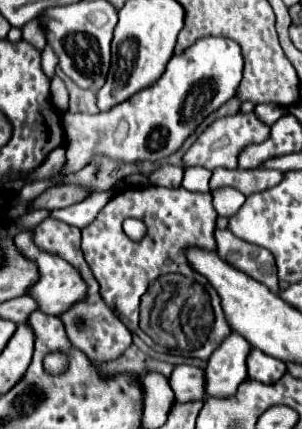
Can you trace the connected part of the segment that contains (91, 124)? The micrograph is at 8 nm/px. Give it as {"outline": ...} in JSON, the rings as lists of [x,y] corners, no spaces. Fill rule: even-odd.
{"outline":[[[32,19],[28,25],[22,27],[22,39],[36,45],[42,53],[42,71],[52,81],[52,103],[62,115],[62,127],[72,141],[66,149],[66,163],[64,169],[50,177],[40,181],[28,181],[20,191],[18,197],[22,201],[30,201],[38,195],[42,195],[46,189],[56,187],[62,183],[62,179],[70,173],[80,171],[84,165],[90,163],[94,155],[110,155],[120,157],[122,161],[158,161],[174,153],[184,139],[198,127],[198,123],[204,121],[210,113],[214,113],[222,103],[232,99],[236,95],[236,89],[242,81],[242,69],[244,69],[244,57],[240,51],[240,45],[232,39],[224,37],[202,37],[192,47],[188,47],[184,53],[174,55],[168,61],[168,67],[164,75],[150,87],[138,91],[128,101],[116,105],[108,113],[98,115],[84,115],[84,113],[70,113],[68,109],[68,91],[64,83],[54,77],[56,63],[54,51],[46,45],[44,29],[38,19]]]}

